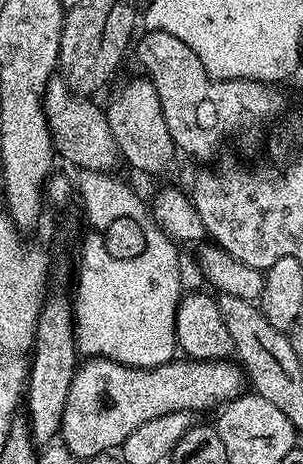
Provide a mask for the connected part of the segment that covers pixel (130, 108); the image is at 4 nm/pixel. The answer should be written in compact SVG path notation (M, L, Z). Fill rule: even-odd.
M138 76L125 82L116 91L115 98L105 105L107 122L109 131L113 131L115 146L119 148L122 160L127 160L139 173L152 173L159 177L174 167L177 150L167 130L157 87L153 87L153 83L146 76Z

